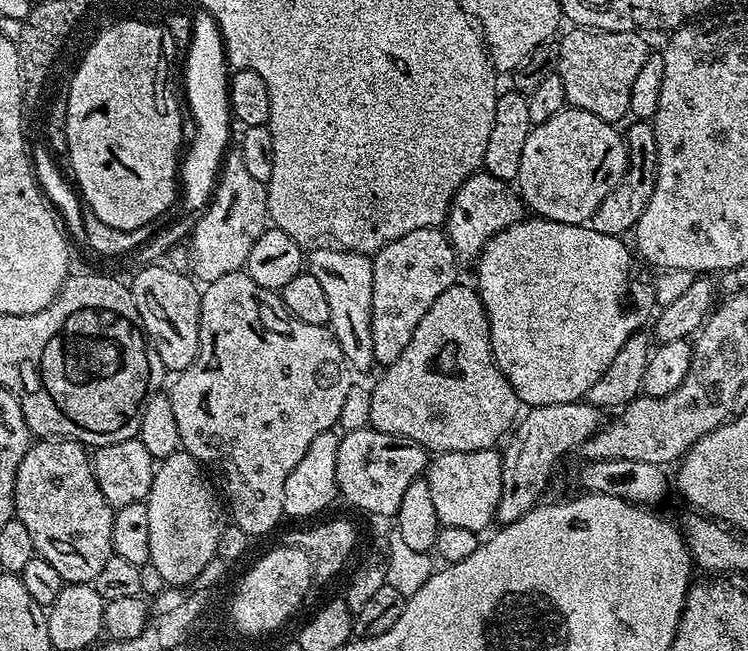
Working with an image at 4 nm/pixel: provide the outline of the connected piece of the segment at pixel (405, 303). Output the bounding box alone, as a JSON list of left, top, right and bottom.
[372,228,458,364]

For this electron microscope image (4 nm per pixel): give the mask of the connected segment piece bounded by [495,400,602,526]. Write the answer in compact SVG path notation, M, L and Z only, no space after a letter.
M575 400L558 402L550 406L529 407L519 417L506 443L502 448L502 498L498 498L498 510L495 523L503 526L518 522L529 510L541 503L544 491L548 488L548 479L552 476L552 467L567 452L579 449L602 427L601 409L594 405Z

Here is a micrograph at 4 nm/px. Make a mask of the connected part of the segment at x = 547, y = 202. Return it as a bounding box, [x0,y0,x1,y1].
[518,106,628,224]

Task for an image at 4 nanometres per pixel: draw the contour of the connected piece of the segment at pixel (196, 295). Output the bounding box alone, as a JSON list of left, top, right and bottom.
[130,262,201,374]

